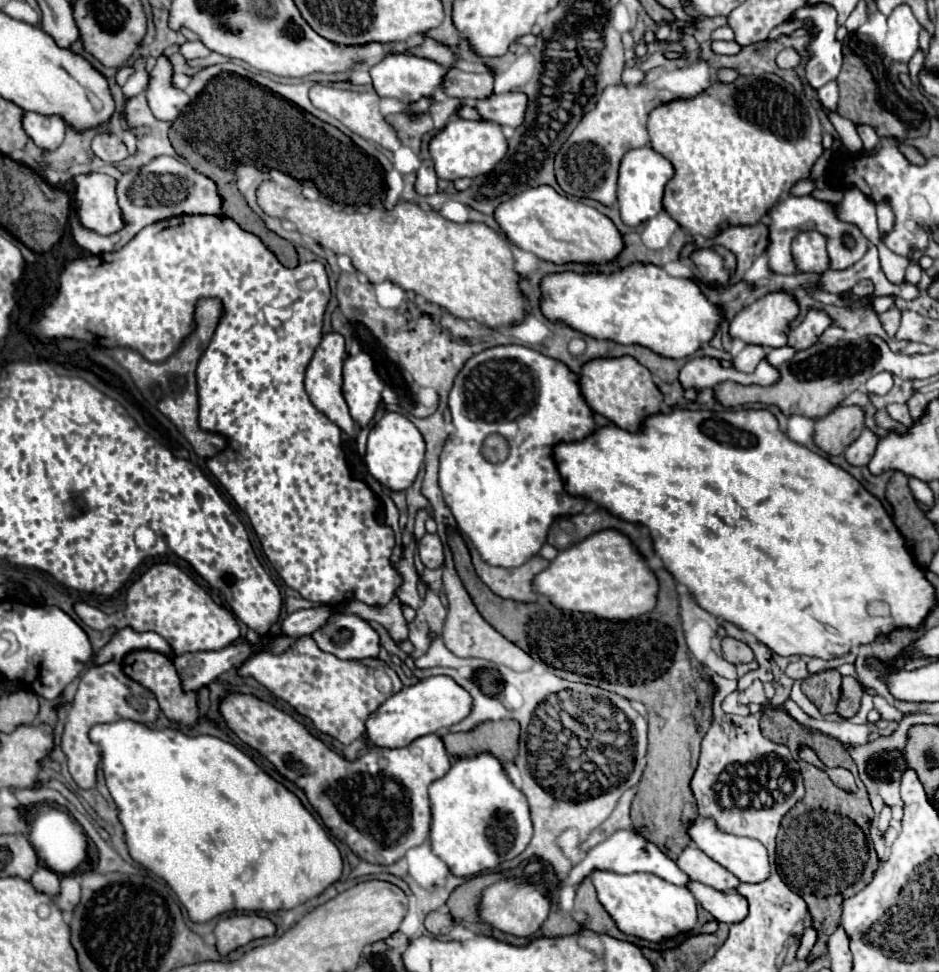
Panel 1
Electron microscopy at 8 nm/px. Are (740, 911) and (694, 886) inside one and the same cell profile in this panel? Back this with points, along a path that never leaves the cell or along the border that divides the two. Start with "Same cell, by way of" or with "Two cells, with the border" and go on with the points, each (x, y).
Same cell, by way of (717, 901)

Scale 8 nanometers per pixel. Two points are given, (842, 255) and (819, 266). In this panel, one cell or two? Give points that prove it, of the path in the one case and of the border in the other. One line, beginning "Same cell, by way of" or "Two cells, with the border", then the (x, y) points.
Two cells, with the border (796, 272), (793, 256), (791, 255), (791, 243), (804, 230), (817, 230), (827, 238), (826, 246), (831, 260), (830, 268)

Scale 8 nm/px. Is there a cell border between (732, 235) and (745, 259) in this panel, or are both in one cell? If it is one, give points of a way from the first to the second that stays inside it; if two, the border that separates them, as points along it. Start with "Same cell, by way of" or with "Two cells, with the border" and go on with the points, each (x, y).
Same cell, by way of (744, 254)

